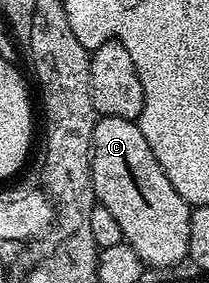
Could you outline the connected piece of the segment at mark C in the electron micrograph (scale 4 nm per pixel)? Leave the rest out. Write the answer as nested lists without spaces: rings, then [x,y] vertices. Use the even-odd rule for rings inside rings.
[[[101,116],[90,138],[90,172],[95,200],[118,222],[122,237],[150,267],[174,267],[190,253],[190,204],[172,189],[137,122]]]

